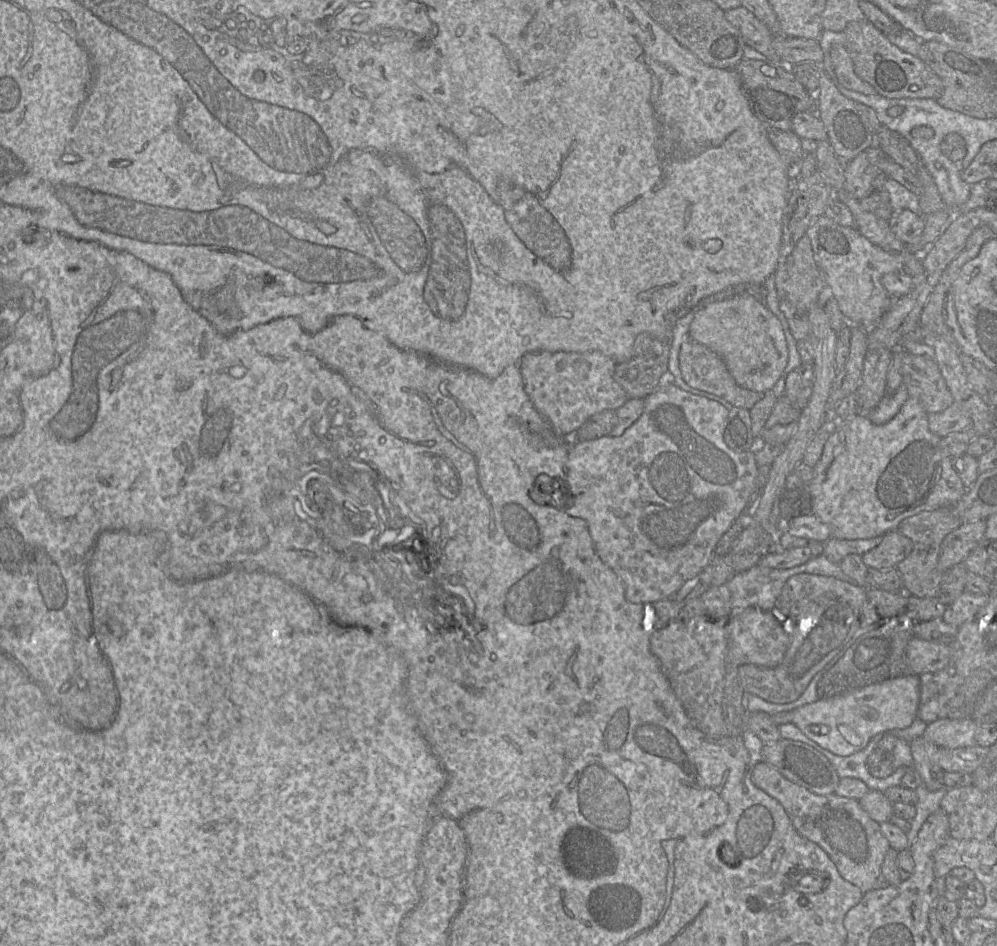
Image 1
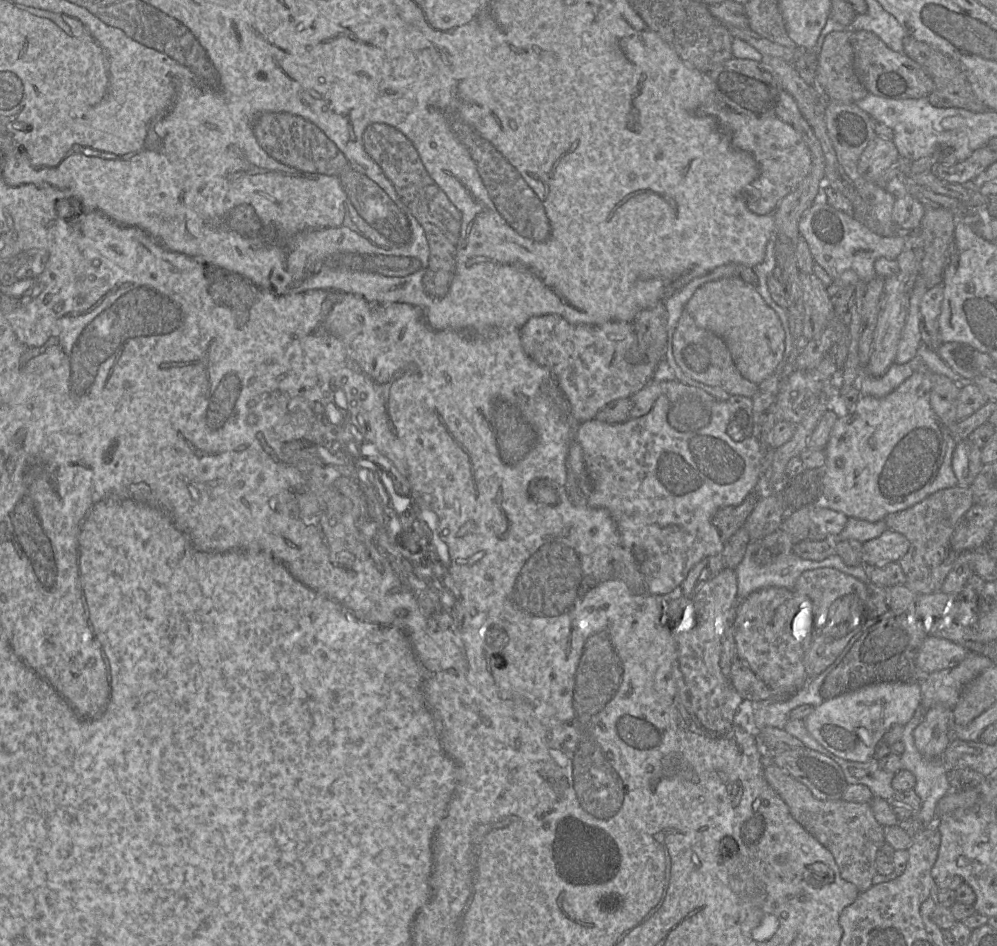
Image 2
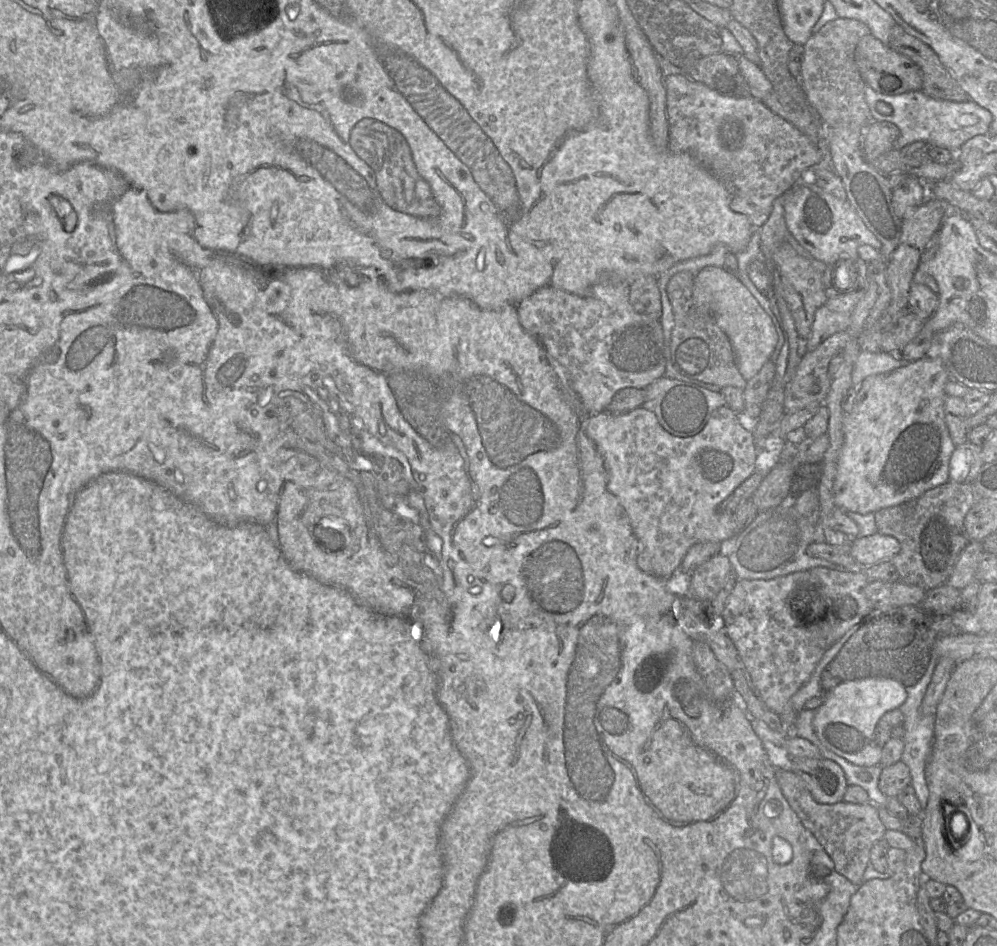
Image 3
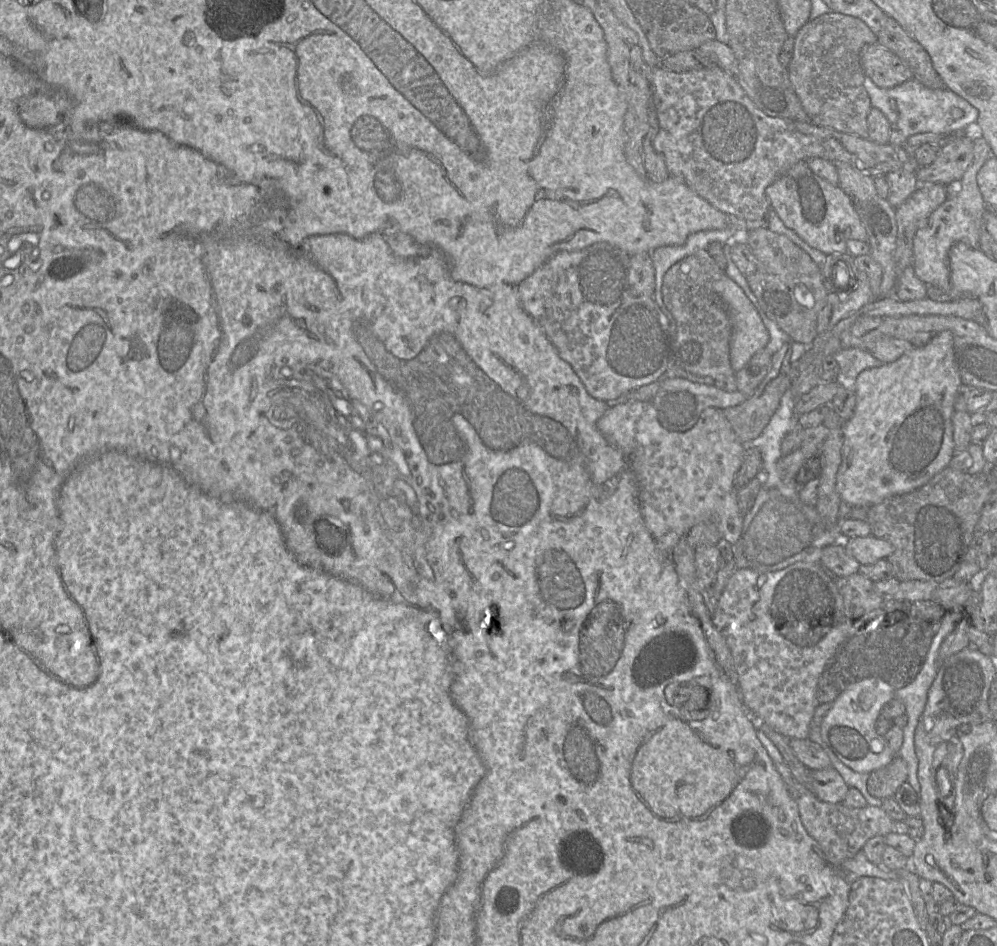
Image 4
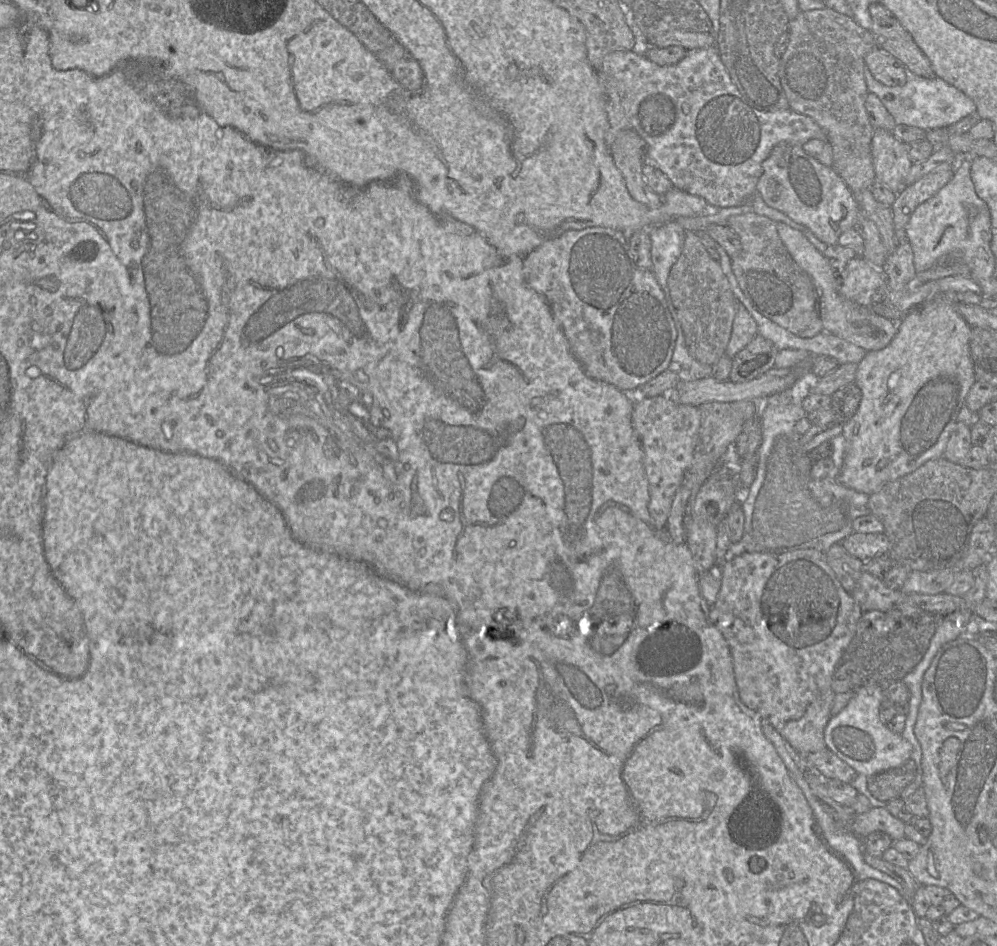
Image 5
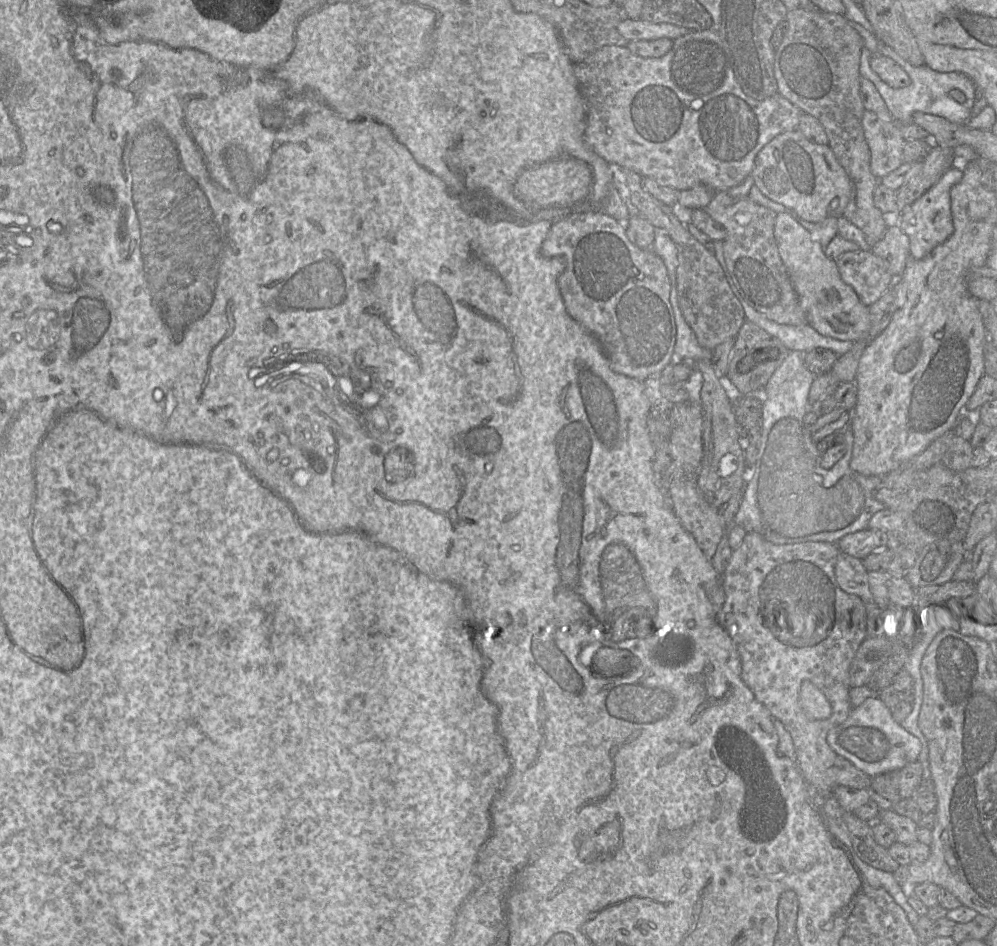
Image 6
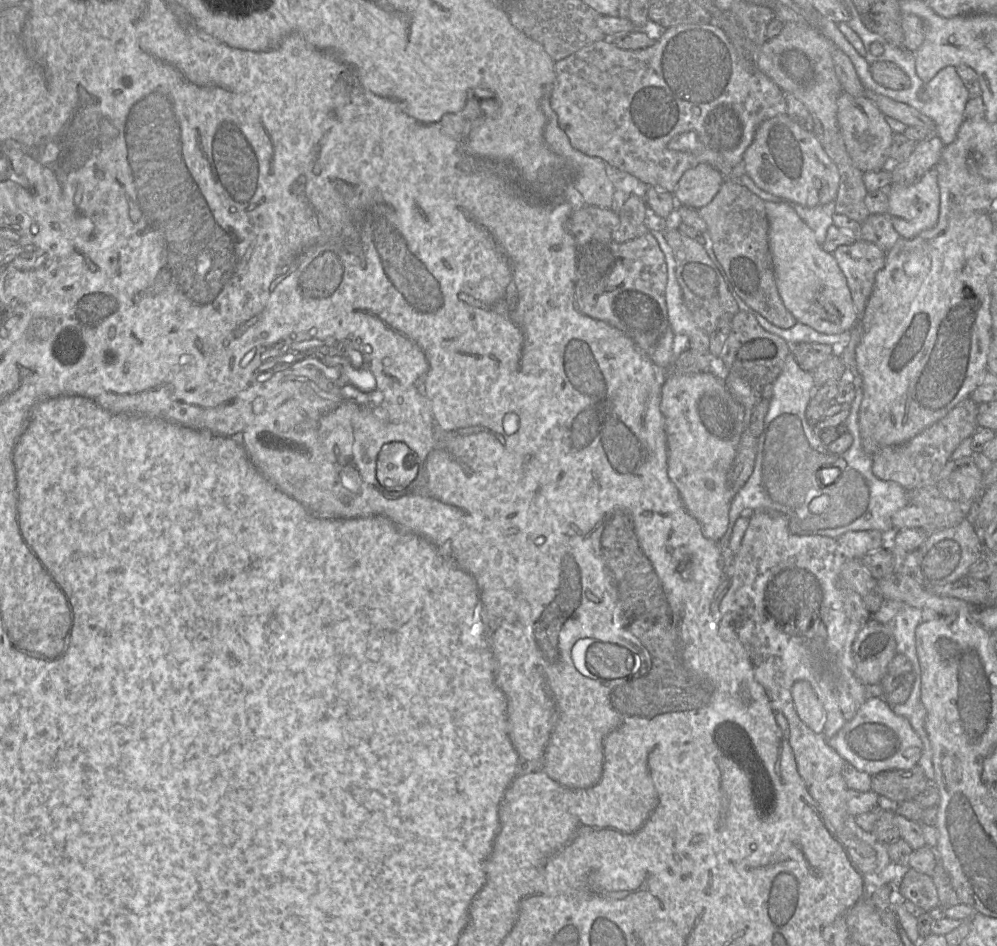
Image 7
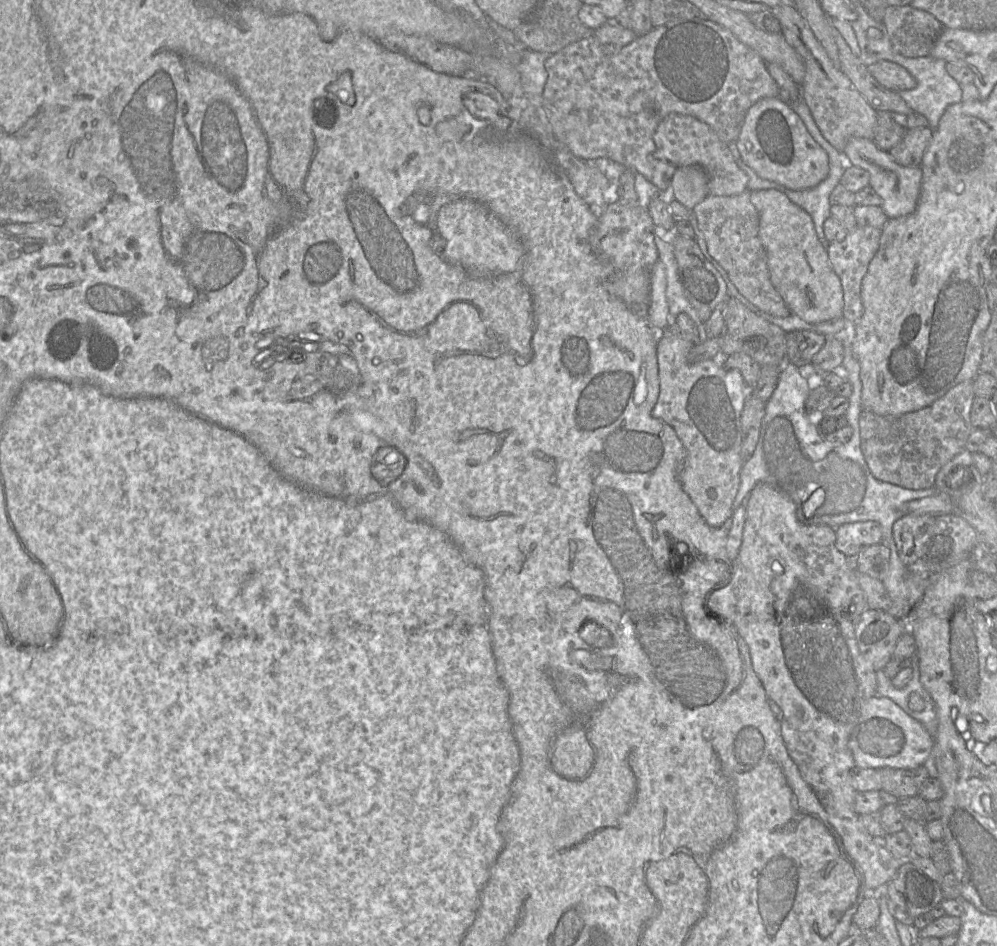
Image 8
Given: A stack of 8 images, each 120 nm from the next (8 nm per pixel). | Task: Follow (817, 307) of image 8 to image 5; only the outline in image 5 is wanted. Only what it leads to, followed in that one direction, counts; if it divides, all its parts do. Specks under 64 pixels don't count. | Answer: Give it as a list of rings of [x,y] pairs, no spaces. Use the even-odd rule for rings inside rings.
[[[783,222],[776,225],[779,237],[798,266],[811,278],[817,294],[818,312],[823,330],[832,335],[864,348],[875,351],[885,348],[898,330],[898,322],[877,315],[870,307],[857,304],[840,295],[837,279],[826,258],[819,252],[802,232],[791,228]]]

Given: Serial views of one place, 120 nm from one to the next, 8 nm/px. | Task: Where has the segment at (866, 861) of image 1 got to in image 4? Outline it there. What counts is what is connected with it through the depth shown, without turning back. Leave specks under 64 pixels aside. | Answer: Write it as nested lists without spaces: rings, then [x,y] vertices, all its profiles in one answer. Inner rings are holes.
[[[795,779],[787,782],[786,786],[790,796],[797,803],[803,826],[834,865],[841,866],[845,860],[854,857],[872,837],[885,837],[893,830],[894,821],[882,807],[867,805],[862,808],[850,808],[843,802],[823,802]]]

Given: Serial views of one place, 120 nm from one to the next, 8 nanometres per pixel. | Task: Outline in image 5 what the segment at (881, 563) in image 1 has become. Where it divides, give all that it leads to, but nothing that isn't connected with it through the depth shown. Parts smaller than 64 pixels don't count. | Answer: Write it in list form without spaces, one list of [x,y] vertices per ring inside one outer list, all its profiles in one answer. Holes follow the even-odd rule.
[[[853,532],[841,541],[841,545],[848,553],[861,561],[889,551],[889,539],[885,533]]]

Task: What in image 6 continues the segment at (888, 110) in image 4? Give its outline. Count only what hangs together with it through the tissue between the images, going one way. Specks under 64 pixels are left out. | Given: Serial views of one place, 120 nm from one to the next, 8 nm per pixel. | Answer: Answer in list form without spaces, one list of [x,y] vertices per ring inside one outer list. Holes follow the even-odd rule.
[[[880,41],[877,53],[893,59],[910,78],[910,84],[907,87],[890,87],[871,69],[870,59],[872,57],[872,53],[865,47],[862,49],[860,74],[863,78],[870,80],[875,85],[894,121],[899,124],[910,124],[912,123],[912,116],[914,112],[923,112],[925,114],[940,116],[956,124],[965,124],[965,122],[970,119],[969,116],[974,104],[976,86],[968,76],[959,72],[936,72],[925,65],[919,67],[913,66],[901,58],[892,48],[882,44]],[[951,90],[960,90],[965,96],[965,101],[963,103],[959,103],[953,99],[949,95]]]

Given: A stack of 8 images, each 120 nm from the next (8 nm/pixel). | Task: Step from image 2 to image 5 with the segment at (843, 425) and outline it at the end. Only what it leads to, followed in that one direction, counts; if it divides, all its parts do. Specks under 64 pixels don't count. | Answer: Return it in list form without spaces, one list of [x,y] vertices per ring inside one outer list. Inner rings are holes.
[[[937,295],[905,314],[902,320],[898,322],[896,335],[885,348],[867,351],[866,355],[858,364],[854,381],[861,390],[859,406],[856,412],[845,421],[842,431],[845,442],[845,452],[843,465],[838,475],[838,482],[840,484],[870,496],[886,483],[915,471],[927,461],[943,457],[949,437],[955,428],[960,409],[965,404],[969,390],[976,381],[969,345],[971,329],[972,327],[957,311],[954,299],[944,295]]]

